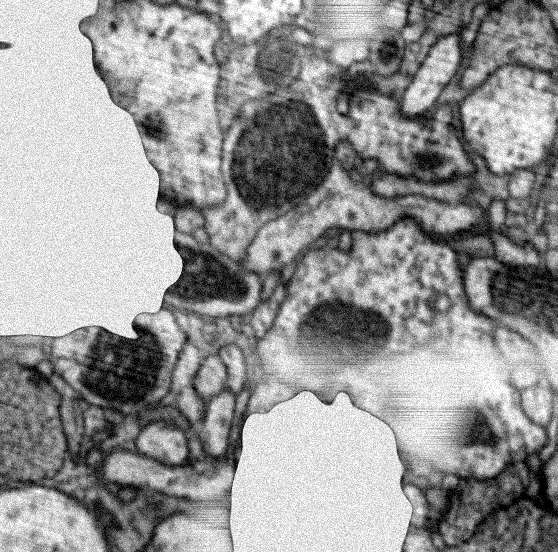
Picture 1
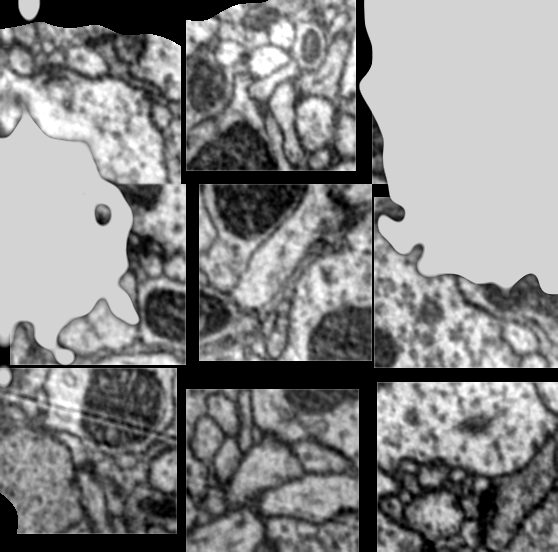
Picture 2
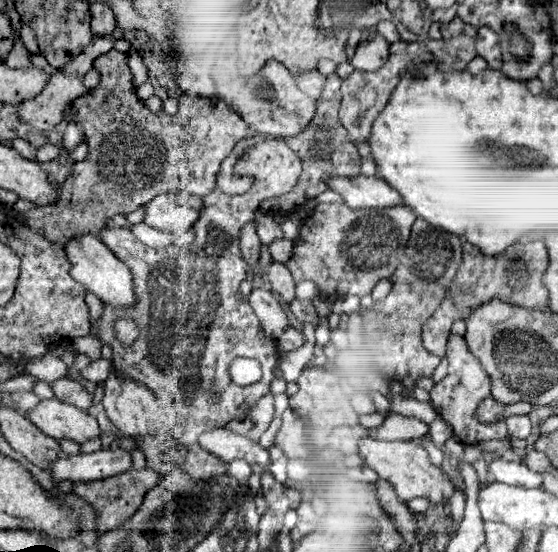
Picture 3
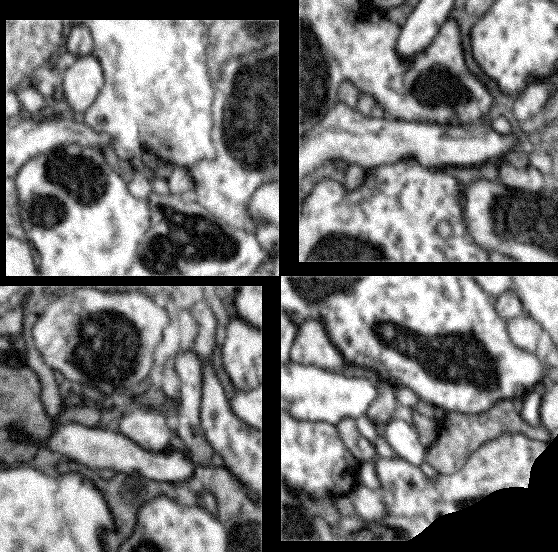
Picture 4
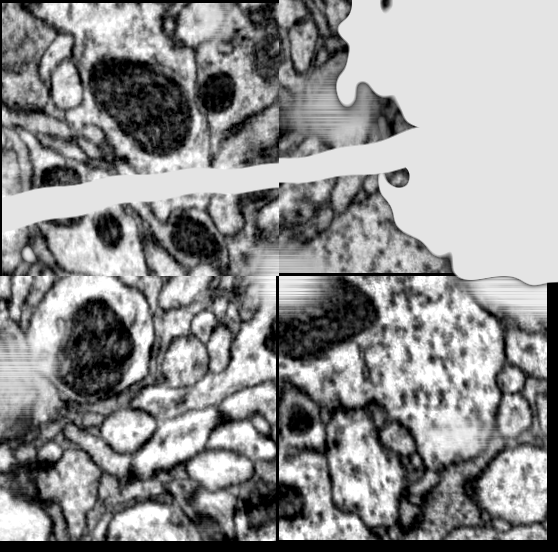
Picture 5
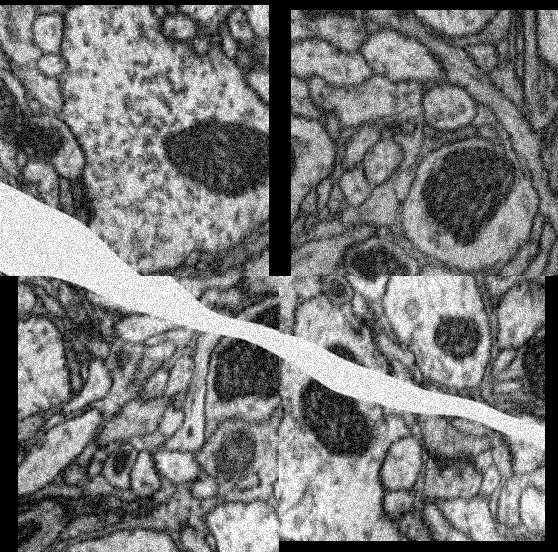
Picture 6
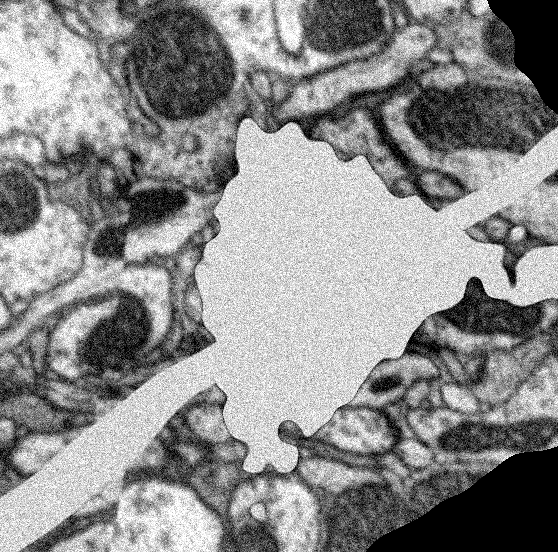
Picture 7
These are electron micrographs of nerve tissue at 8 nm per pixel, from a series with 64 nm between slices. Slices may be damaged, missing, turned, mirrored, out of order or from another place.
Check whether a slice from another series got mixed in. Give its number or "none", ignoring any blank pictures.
3

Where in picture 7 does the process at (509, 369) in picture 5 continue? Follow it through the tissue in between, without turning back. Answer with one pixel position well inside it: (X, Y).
(497, 228)

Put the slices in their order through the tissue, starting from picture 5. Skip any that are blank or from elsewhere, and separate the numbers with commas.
5, 6, 2, 1, 4, 7

